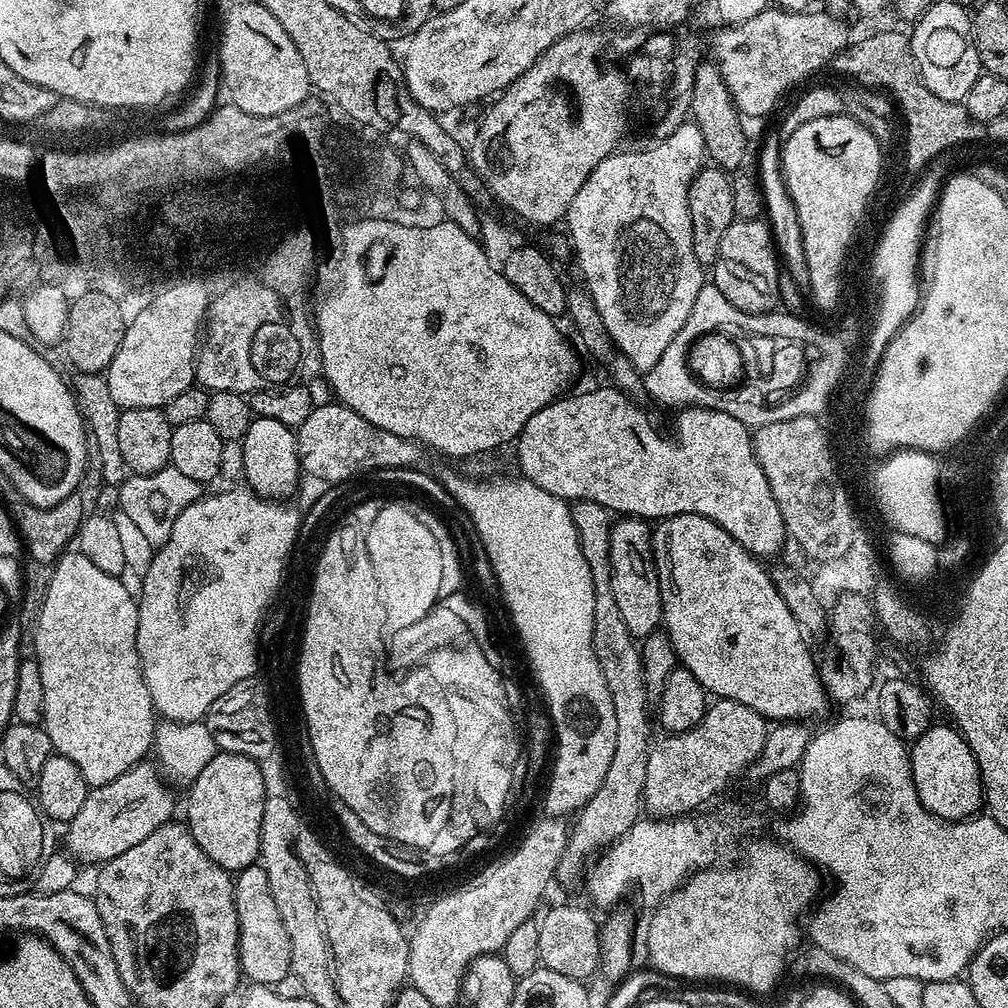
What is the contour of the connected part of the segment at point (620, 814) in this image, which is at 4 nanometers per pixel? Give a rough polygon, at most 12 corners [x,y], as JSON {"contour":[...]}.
{"contour":[[571,505],[594,582],[592,649],[614,702],[614,758],[575,817],[555,879],[641,819],[650,701],[638,640],[614,602],[613,521]]}

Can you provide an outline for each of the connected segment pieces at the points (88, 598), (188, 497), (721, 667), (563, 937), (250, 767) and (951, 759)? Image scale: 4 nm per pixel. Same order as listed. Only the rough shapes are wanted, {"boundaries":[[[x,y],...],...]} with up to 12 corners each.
{"boundaries":[[[78,550],[36,620],[53,753],[88,785],[153,751],[138,600]],[[169,466],[129,475],[119,511],[159,546],[200,499],[198,481]],[[698,514],[652,528],[663,631],[769,722],[830,707],[769,569]],[[580,904],[538,923],[543,967],[588,982],[601,967],[600,927]],[[217,751],[187,789],[186,823],[235,874],[260,859],[264,772]],[[951,723],[911,745],[914,790],[930,814],[981,811],[978,762]]]}

